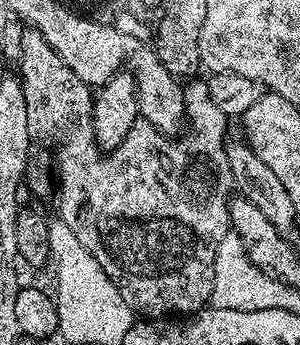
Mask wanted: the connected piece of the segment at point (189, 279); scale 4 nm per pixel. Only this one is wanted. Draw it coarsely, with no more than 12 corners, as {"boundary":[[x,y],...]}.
{"boundary":[[38,30],[29,136],[57,149],[56,217],[152,320],[210,305],[230,233],[229,116],[93,138],[94,91]]}

